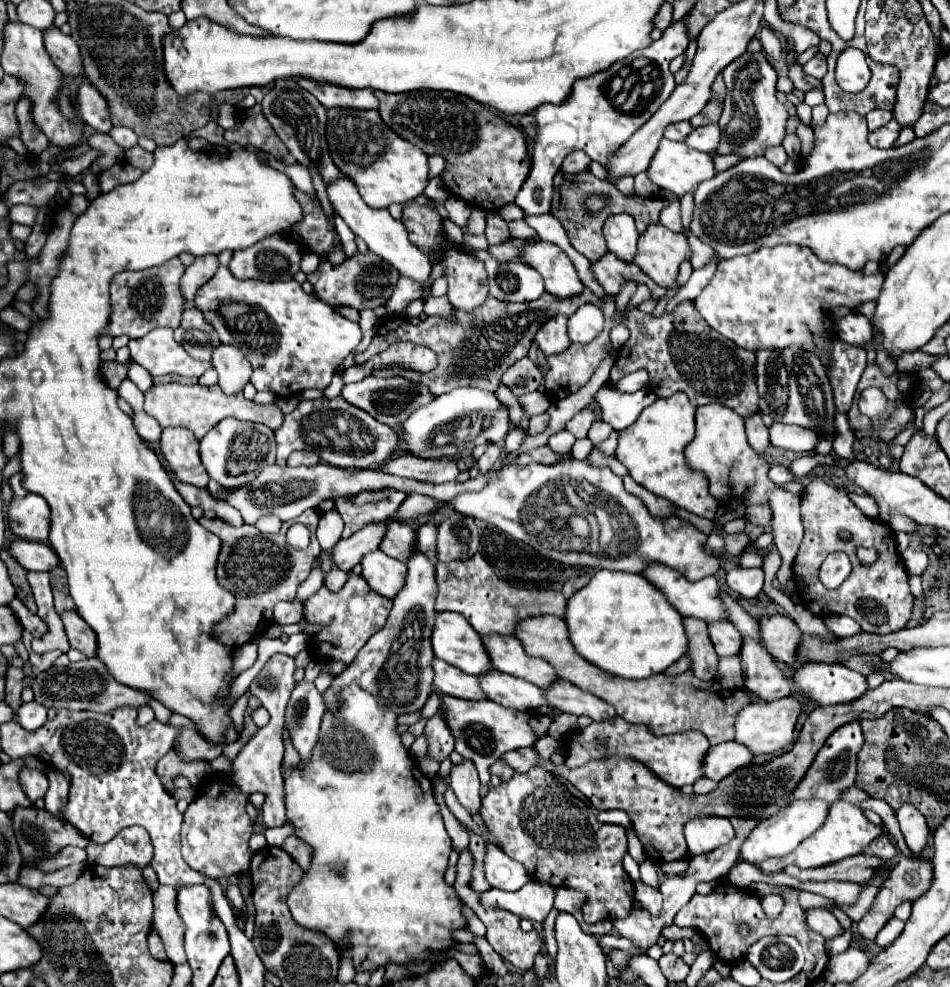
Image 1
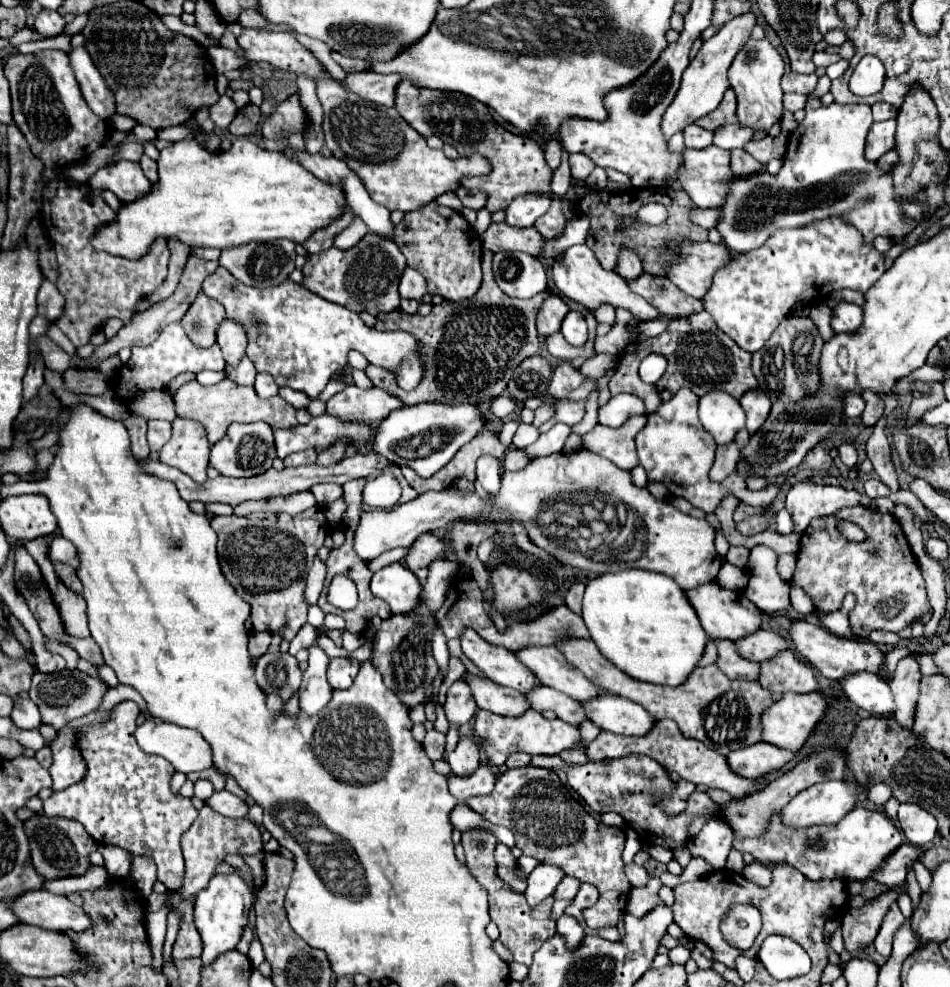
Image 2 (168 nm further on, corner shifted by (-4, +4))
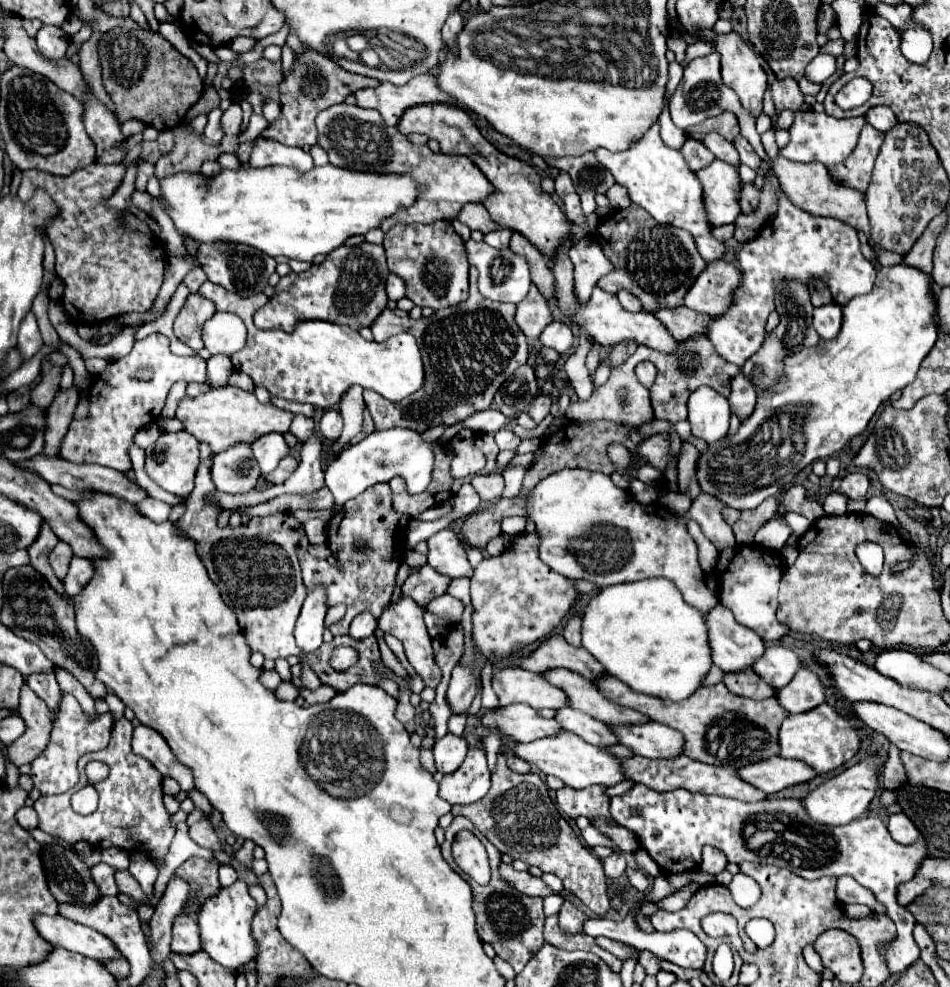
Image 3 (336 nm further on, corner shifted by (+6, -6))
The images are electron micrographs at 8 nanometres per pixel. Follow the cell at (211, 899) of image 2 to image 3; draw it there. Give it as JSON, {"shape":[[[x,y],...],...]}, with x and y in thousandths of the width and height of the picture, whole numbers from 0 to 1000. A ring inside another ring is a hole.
{"shape":[[[251,892],[240,900],[232,900],[229,906],[215,912],[208,924],[208,938],[211,938],[211,954],[213,963],[238,981],[251,981],[269,971],[269,954],[263,946],[263,932],[269,924],[269,914],[261,906],[259,894]]]}

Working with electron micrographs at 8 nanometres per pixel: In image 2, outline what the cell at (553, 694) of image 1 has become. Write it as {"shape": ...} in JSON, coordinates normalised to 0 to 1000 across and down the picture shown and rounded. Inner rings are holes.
{"shape":[[[632,705],[615,717],[627,736],[655,746],[680,746],[691,734],[691,727],[674,713],[653,705]]]}

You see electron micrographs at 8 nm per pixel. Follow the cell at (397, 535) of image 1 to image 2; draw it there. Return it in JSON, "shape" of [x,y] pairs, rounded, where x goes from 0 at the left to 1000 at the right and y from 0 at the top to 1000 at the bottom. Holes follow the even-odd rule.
{"shape":[[[444,541],[438,545],[438,549],[432,553],[427,567],[427,573],[438,582],[438,586],[446,592],[451,584],[451,573],[457,567],[465,567],[472,563],[472,557],[467,549],[457,541]]]}

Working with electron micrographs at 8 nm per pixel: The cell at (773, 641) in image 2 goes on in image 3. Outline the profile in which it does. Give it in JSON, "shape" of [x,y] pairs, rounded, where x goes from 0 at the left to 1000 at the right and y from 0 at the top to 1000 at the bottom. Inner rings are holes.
{"shape":[[[808,655],[804,665],[792,673],[792,679],[813,697],[823,697],[842,679],[842,669],[829,657]]]}

